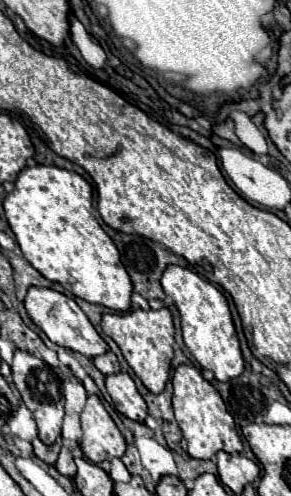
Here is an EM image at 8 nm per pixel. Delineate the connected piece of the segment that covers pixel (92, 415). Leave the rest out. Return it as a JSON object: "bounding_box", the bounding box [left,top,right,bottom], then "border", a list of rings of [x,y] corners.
{"bounding_box":[79,395,125,463],"border":[[[89,395],[79,415],[81,419],[81,449],[93,463],[109,461],[125,453],[125,439],[97,395]]]}

